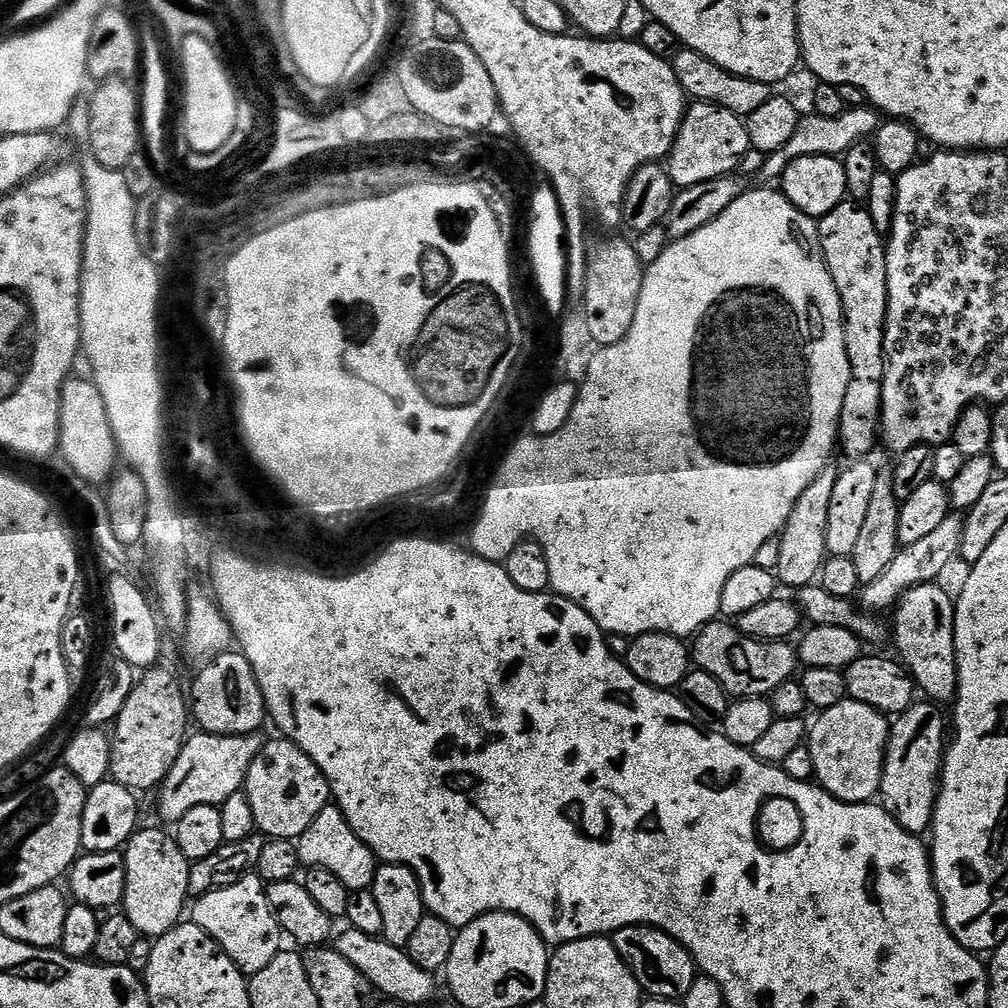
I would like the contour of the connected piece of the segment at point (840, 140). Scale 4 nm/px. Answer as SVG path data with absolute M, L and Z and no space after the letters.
M871 106L848 108L838 118L822 118L815 114L801 116L798 122L798 130L794 130L794 135L790 137L790 142L786 142L786 146L782 150L774 150L765 155L764 165L758 174L759 183L768 186L779 181L786 170L789 160L797 160L803 156L843 157L844 153L849 152L856 144L865 143L869 138L875 137L877 128L881 124L881 113Z

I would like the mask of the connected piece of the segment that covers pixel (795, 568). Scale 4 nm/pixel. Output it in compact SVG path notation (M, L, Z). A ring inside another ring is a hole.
M829 466L802 494L802 498L794 506L790 518L784 524L784 531L780 533L781 550L775 575L779 583L793 590L809 587L819 577L820 567L828 556L826 546L826 521L830 519L830 497L834 495L837 469Z

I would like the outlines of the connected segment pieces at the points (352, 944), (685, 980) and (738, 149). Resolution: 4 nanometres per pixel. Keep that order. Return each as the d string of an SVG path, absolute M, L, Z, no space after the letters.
M351 926L345 927L345 932L335 937L334 947L354 970L358 970L366 977L369 985L376 988L384 996L397 1000L400 1004L424 1004L436 992L437 977L431 972L422 970L416 962L410 959L405 949L386 942L380 936L362 934L362 930Z
M632 924L629 928L620 928L617 932L611 933L610 939L618 950L622 962L626 962L630 974L634 974L641 993L649 997L679 1001L697 978L698 969L692 955L669 932L664 932L661 928L653 928L651 924Z
M692 102L687 105L684 121L667 157L666 171L677 189L698 186L698 182L733 175L751 148L748 125L741 117L717 104Z

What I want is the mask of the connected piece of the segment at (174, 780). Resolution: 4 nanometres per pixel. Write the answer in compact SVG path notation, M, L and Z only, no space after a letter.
M200 730L189 735L184 741L184 749L178 754L178 762L160 785L160 816L169 822L181 820L194 806L222 805L226 798L241 791L244 779L250 770L250 762L258 758L266 740L263 735L219 736Z

